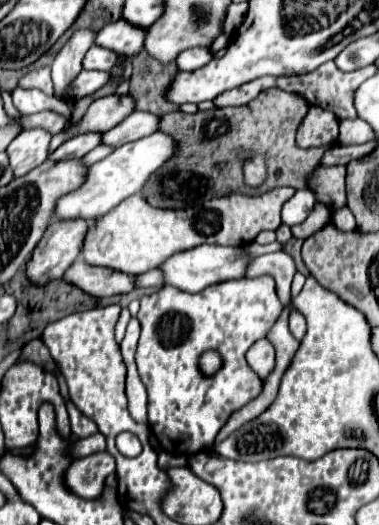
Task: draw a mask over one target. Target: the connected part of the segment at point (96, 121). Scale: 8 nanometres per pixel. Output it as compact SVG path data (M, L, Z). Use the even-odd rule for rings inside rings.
M112 93L108 97L96 99L88 107L86 117L78 125L70 125L70 129L66 133L58 133L58 135L52 137L52 141L50 141L50 153L54 153L70 137L76 137L80 133L88 133L88 131L100 131L100 133L104 133L104 131L116 127L134 109L136 109L136 103L134 103L134 97L130 93L128 95L116 95L116 93Z

